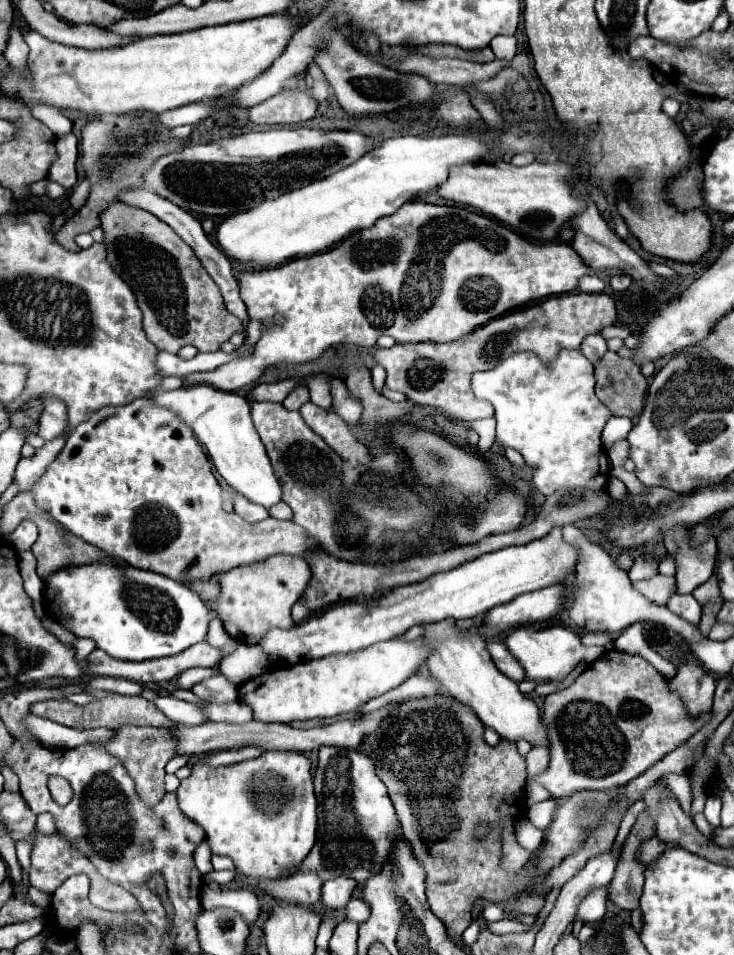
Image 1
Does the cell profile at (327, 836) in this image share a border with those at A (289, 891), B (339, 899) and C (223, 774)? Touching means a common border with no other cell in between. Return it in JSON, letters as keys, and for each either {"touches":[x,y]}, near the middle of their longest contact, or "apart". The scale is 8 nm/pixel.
{"A":{"touches":[313,870]},"B":{"touches":[343,877]},"C":{"touches":[317,820]}}

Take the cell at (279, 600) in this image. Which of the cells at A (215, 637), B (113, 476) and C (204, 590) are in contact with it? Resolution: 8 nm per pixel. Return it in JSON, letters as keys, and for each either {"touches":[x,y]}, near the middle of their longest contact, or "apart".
{"A":{"touches":[223,625]},"B":{"touches":[261,560]},"C":{"touches":[217,593]}}

